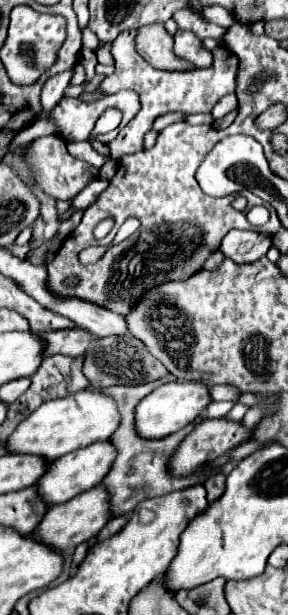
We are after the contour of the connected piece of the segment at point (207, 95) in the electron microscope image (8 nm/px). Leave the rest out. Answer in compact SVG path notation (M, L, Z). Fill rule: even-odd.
M136 29L124 31L116 37L112 43L112 57L114 57L114 73L105 77L98 89L105 96L116 93L120 89L136 91L140 97L140 111L137 115L118 133L117 137L108 145L112 151L114 161L126 153L136 153L144 147L144 135L152 129L152 123L156 117L172 111L180 111L186 115L192 113L210 113L212 107L228 93L234 93L236 89L236 69L238 59L228 47L214 49L214 65L210 69L196 69L196 71L184 71L184 73L170 73L170 71L158 71L152 69L136 51Z

